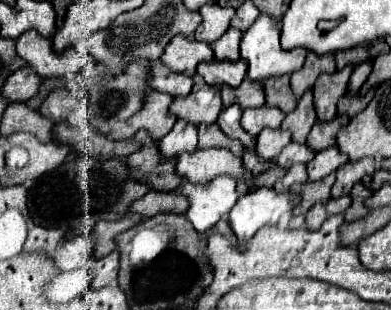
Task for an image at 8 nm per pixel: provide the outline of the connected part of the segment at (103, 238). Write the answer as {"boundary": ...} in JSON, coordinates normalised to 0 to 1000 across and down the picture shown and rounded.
{"boundary":[[[325,687],[320,700],[299,706],[299,713],[258,713],[243,732],[243,765],[248,765],[248,790],[238,810],[243,835],[258,835],[269,823],[279,823],[299,790],[294,790],[294,765],[335,732],[345,732],[350,719],[361,719],[366,706],[350,687]]]}

